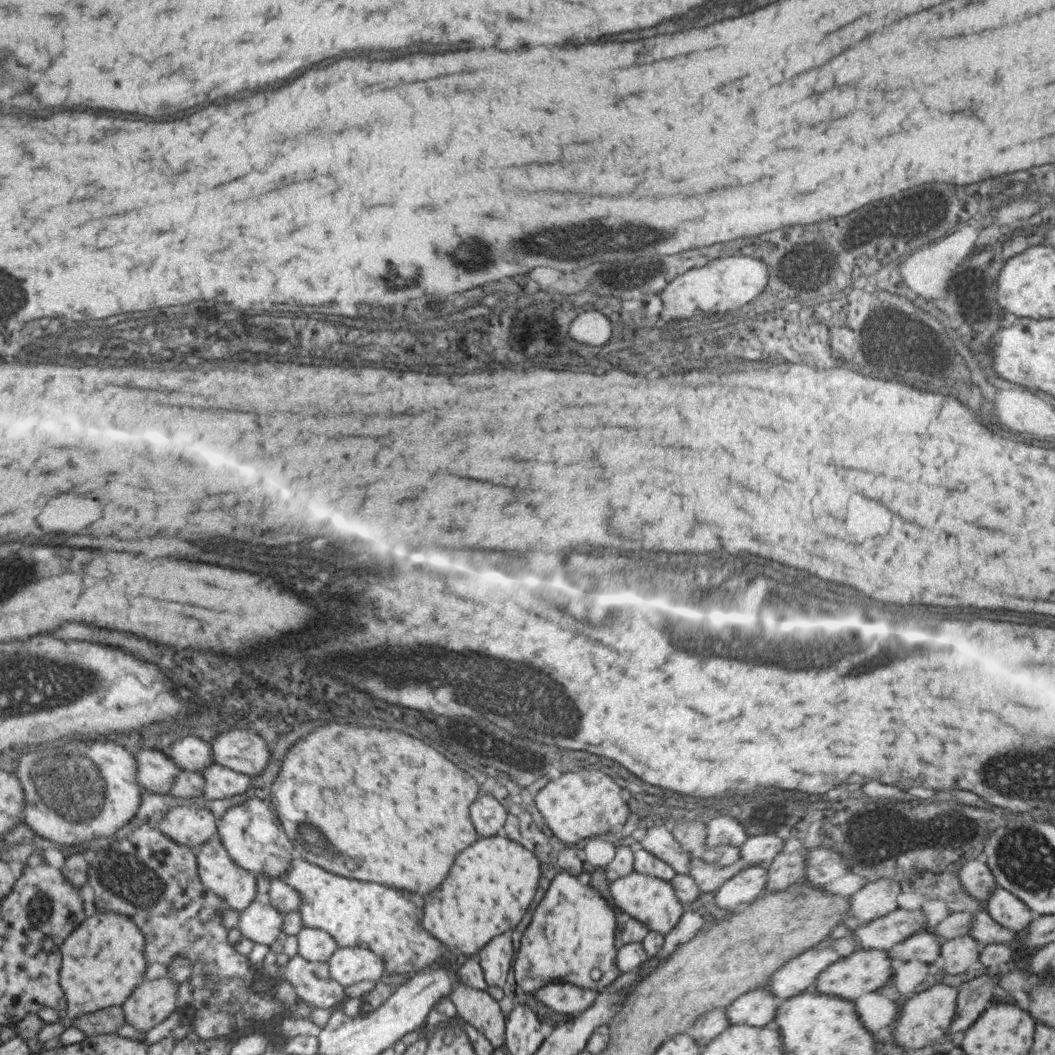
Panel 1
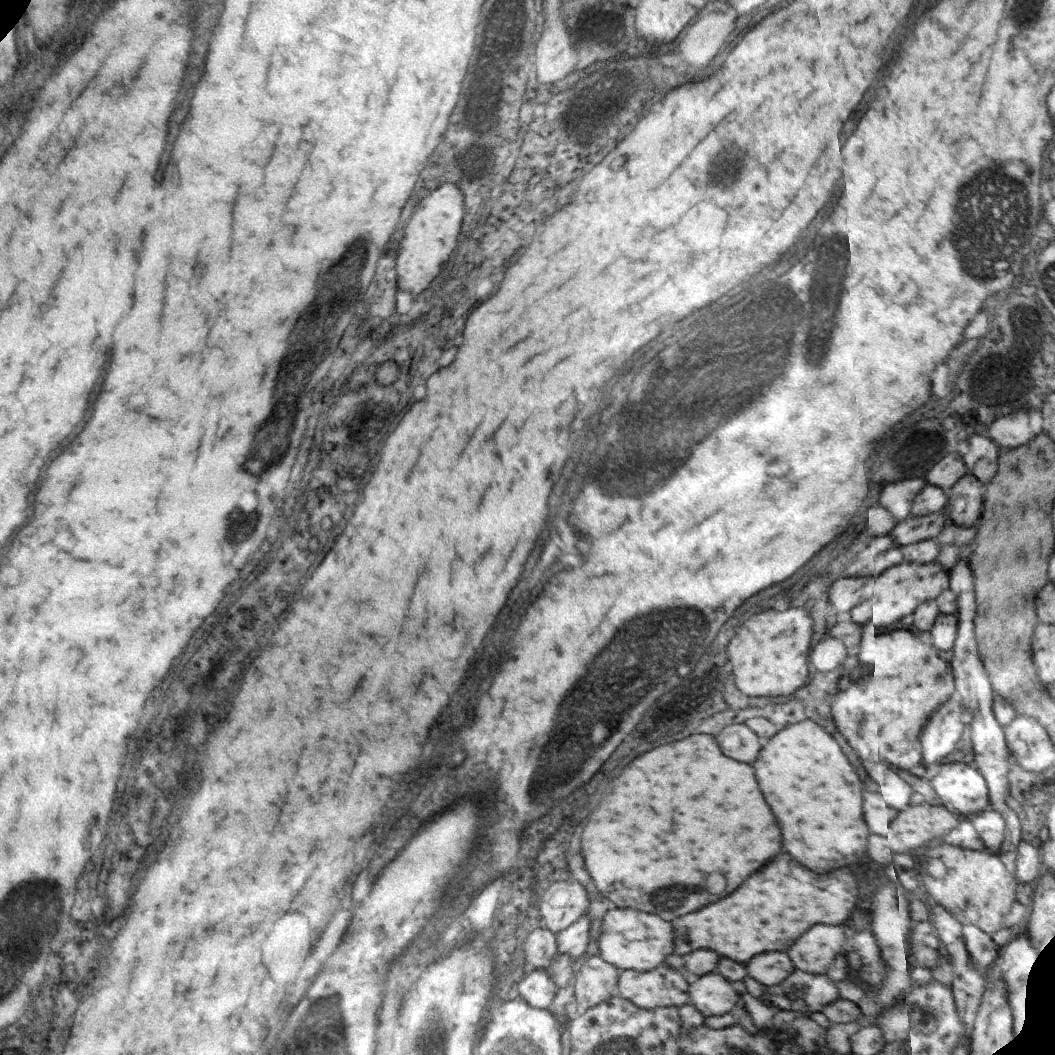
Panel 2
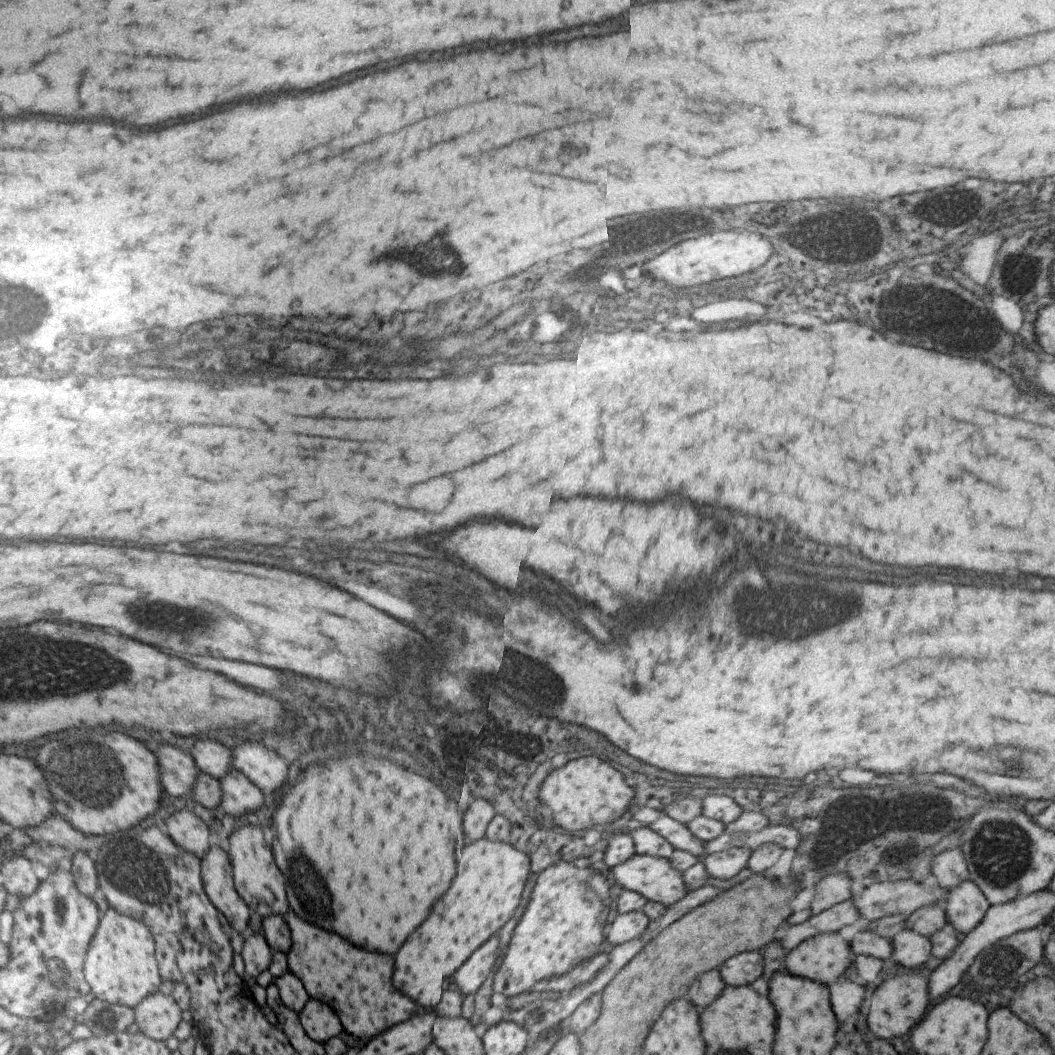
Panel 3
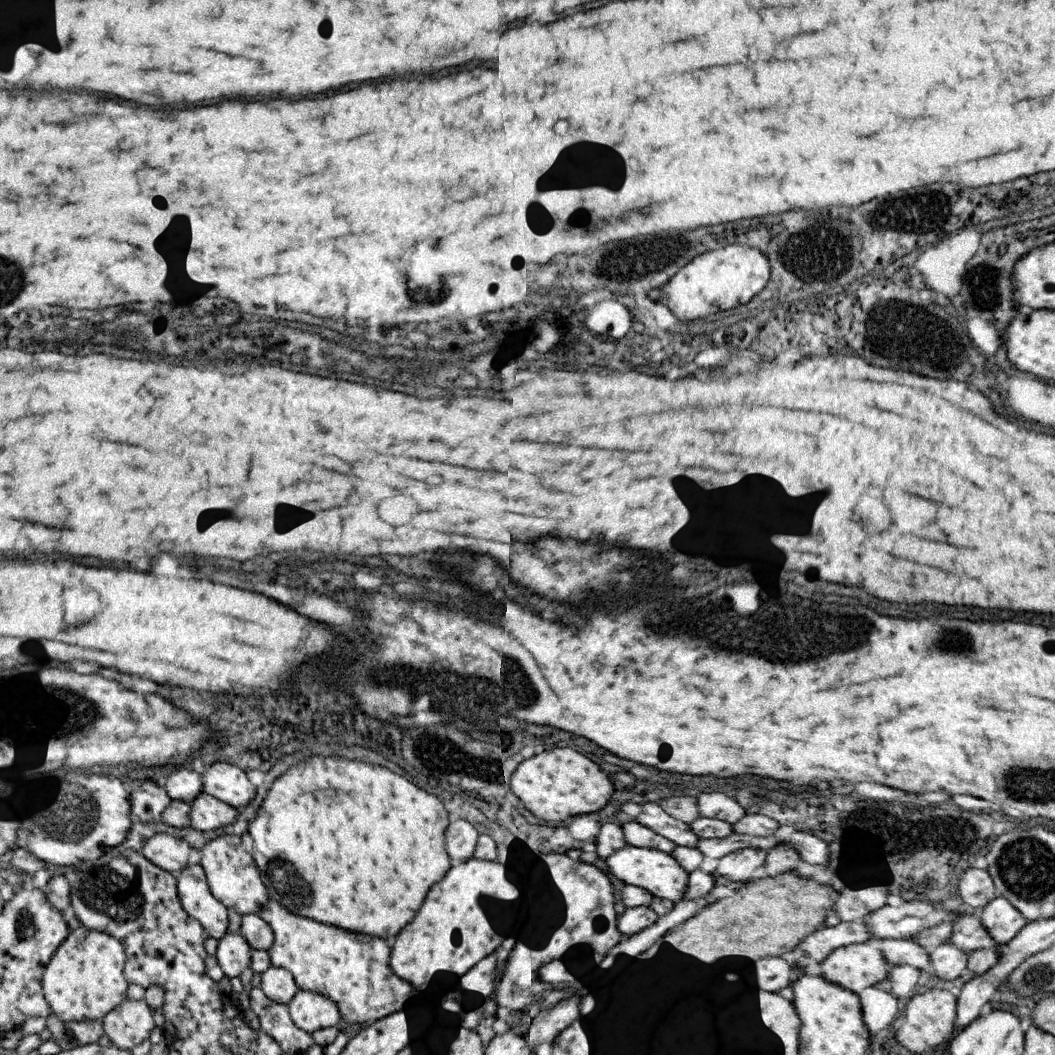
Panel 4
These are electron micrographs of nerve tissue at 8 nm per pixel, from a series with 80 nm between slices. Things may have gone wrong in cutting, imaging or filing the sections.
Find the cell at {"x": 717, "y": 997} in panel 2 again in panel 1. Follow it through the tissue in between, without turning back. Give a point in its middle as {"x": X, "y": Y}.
{"x": 259, "y": 922}

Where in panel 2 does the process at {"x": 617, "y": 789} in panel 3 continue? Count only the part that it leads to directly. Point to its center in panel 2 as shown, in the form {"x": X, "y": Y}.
{"x": 769, "y": 656}

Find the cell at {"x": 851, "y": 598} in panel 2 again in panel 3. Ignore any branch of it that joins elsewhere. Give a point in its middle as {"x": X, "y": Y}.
{"x": 677, "y": 835}

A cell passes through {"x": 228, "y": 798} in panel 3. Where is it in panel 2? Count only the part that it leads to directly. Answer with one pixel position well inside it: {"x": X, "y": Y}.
{"x": 574, "y": 941}

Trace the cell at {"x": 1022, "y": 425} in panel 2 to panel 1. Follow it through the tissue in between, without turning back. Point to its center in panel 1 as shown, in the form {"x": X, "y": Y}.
{"x": 824, "y": 866}

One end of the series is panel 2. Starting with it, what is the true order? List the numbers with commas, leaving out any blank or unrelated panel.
2, 1, 4, 3

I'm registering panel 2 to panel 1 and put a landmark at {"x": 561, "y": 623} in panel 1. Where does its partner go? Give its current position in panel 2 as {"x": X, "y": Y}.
{"x": 592, "y": 577}

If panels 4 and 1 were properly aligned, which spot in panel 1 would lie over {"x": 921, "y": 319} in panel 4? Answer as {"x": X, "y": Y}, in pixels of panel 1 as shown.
{"x": 921, "y": 330}

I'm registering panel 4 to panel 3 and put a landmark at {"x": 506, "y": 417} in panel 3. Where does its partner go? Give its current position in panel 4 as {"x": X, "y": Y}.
{"x": 488, "y": 451}

